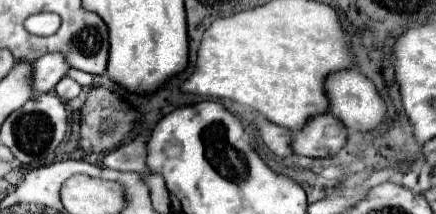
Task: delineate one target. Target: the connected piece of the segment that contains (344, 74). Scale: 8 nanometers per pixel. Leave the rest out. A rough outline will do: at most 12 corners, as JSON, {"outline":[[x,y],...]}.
{"outline":[[357,69],[325,81],[331,113],[353,131],[377,129],[387,105]]}

